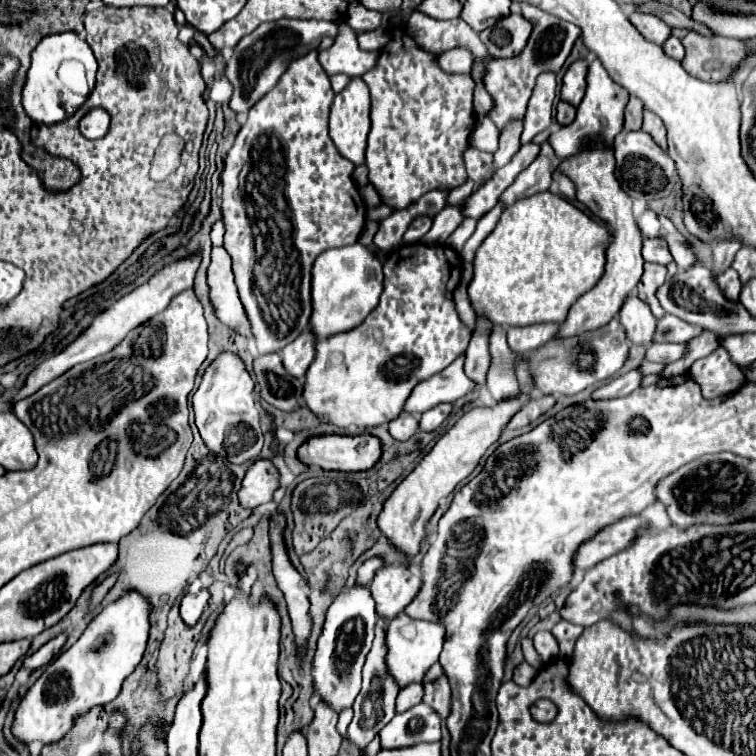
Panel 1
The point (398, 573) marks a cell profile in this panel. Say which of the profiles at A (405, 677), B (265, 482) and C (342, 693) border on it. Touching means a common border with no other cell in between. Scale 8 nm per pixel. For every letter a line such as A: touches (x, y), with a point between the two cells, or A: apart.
A: touches (396, 616)
B: apart
C: touches (373, 598)

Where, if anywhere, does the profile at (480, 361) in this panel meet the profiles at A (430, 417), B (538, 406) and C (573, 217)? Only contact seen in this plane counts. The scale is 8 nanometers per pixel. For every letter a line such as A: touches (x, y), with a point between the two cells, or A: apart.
A: apart
B: apart
C: touches (486, 316)

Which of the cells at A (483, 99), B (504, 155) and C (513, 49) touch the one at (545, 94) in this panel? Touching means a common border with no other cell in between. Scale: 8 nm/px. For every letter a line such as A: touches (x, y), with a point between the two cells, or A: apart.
A: apart
B: touches (521, 133)
C: apart

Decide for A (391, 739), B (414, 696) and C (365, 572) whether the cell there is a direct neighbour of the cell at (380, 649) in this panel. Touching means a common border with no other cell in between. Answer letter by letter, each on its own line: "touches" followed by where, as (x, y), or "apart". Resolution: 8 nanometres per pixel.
A: touches (387, 723)
B: touches (395, 701)
C: apart

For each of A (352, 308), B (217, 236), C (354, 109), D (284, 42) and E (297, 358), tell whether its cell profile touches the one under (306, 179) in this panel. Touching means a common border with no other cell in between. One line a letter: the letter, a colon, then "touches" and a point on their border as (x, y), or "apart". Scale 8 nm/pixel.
A: touches (311, 275)
B: touches (225, 230)
C: touches (331, 137)
D: touches (279, 79)
E: touches (293, 339)

